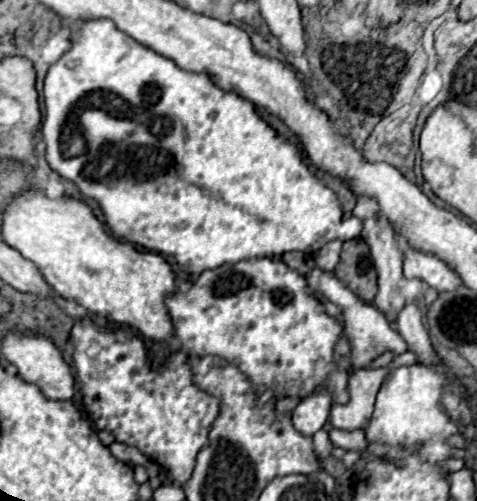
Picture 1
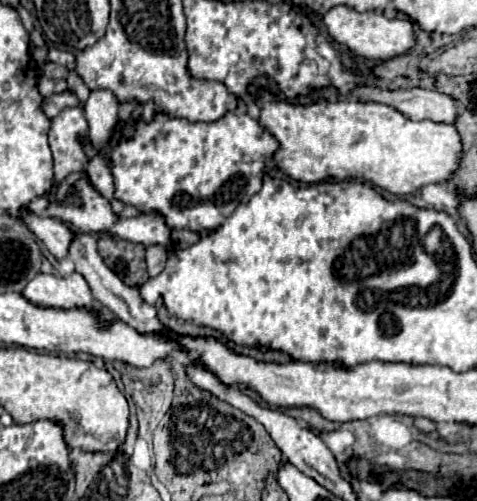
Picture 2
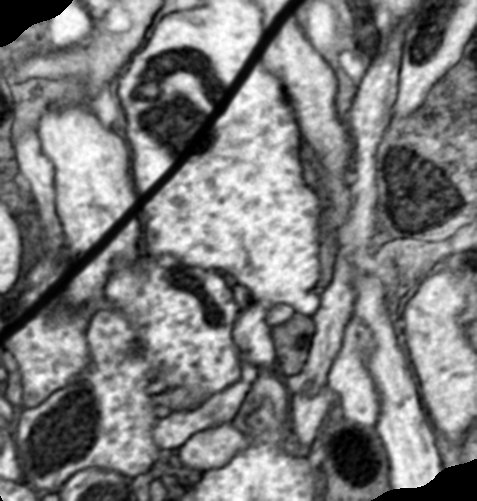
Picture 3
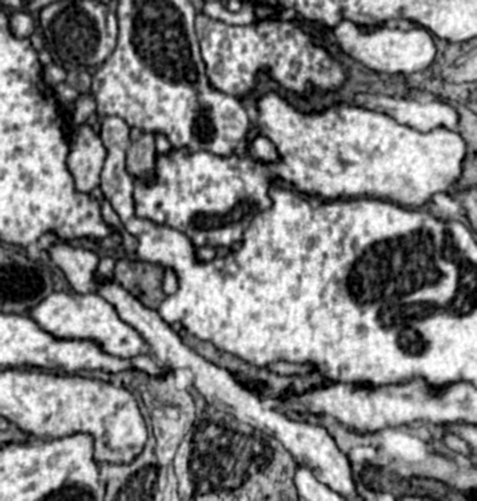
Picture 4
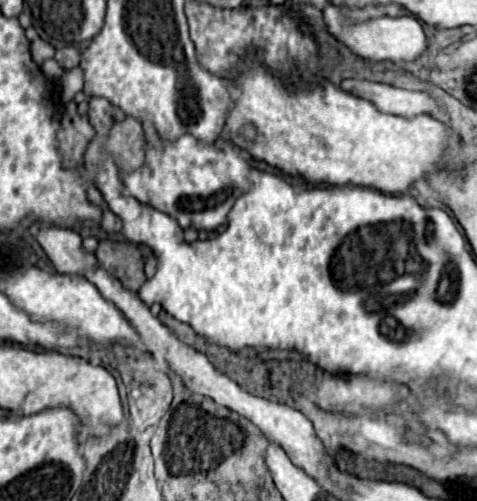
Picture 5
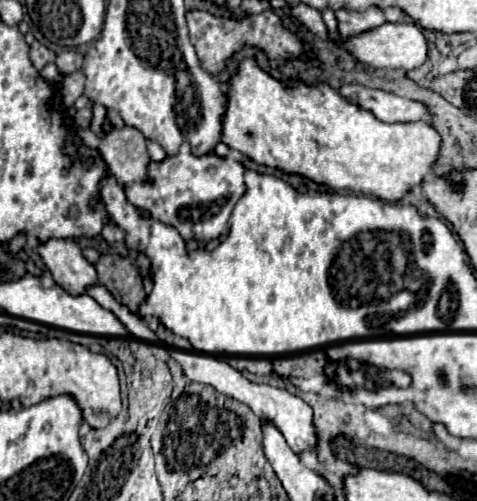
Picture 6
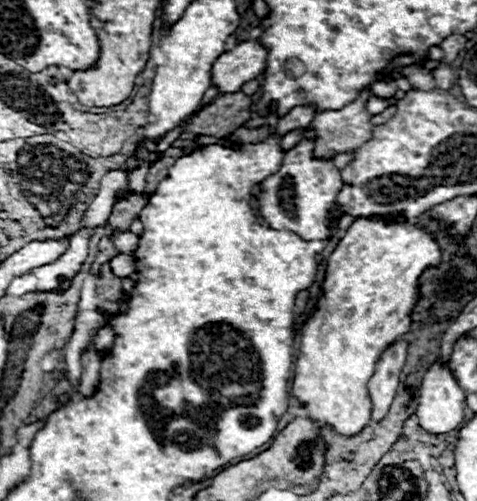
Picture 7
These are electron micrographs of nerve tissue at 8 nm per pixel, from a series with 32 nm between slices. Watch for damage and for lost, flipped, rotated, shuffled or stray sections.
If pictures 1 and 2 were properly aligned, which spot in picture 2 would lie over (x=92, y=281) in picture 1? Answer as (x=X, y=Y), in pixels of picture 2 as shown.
(x=356, y=129)

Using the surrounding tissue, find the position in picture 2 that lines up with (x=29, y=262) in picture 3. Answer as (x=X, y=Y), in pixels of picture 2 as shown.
(x=339, y=53)

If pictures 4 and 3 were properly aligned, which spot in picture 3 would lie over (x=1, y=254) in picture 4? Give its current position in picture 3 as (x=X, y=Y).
(x=334, y=484)

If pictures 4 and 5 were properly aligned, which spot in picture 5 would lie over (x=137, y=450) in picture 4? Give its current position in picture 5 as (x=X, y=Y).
(x=114, y=430)

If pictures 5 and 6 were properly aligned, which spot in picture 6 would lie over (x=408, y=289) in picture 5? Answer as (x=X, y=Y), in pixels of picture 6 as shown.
(x=407, y=304)

